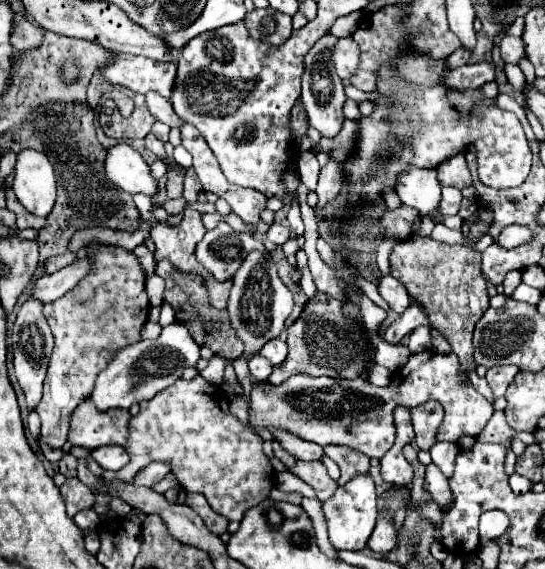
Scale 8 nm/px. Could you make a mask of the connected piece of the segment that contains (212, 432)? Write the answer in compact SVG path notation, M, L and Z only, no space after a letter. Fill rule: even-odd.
M203 377L195 379L179 379L171 387L159 391L155 399L147 403L139 403L141 411L129 423L129 437L125 443L125 451L129 453L131 461L119 471L103 471L105 481L131 481L135 473L147 467L153 461L167 463L171 473L177 477L185 491L195 491L207 497L209 505L215 513L223 515L227 521L241 521L245 509L259 505L269 497L269 491L275 485L275 471L271 467L269 457L263 453L263 439L247 425L243 425L229 409L229 399L225 397L223 389L209 383Z

